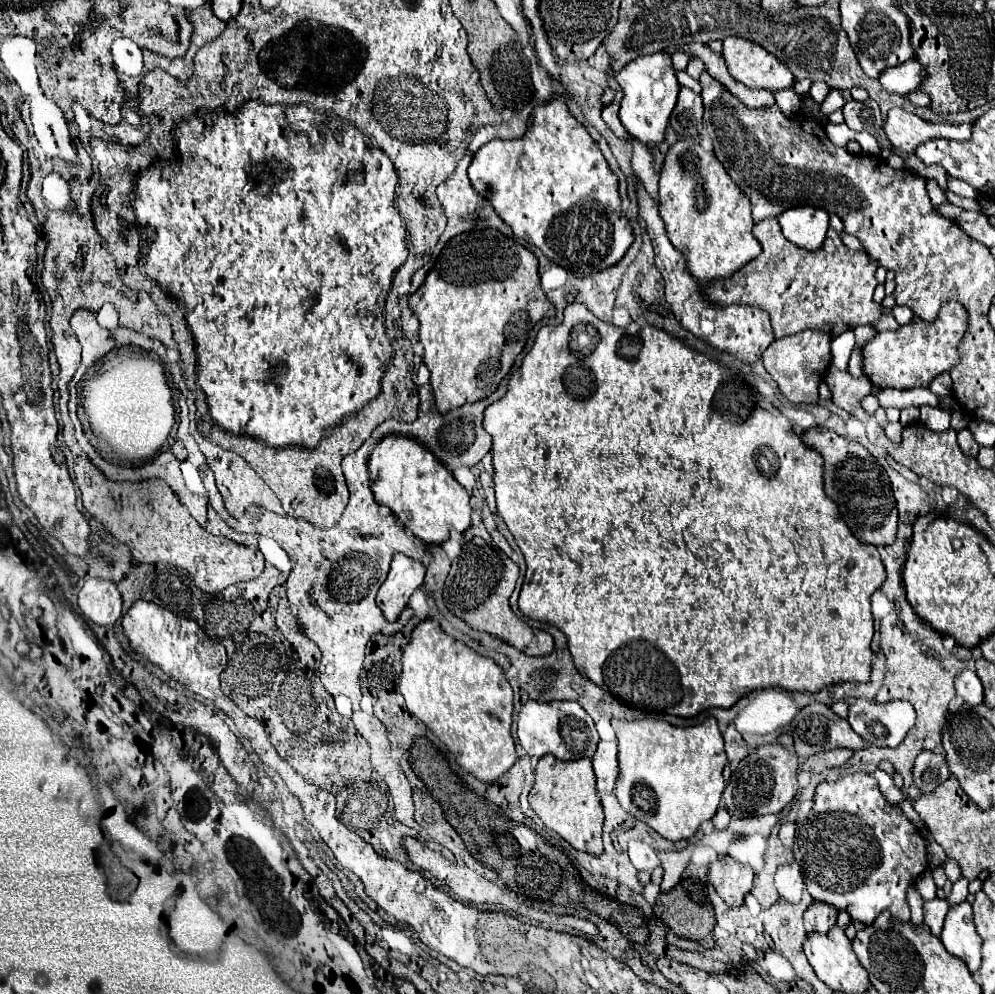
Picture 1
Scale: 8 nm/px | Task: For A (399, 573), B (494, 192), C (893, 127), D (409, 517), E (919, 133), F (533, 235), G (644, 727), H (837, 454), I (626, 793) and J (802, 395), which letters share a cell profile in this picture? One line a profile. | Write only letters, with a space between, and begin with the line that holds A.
A
B F
C E
D
G I
H
J

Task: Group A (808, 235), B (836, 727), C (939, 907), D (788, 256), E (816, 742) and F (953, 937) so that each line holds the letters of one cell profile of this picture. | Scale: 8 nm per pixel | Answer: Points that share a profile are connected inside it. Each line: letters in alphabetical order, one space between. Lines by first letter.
A
B E
C
D
F

